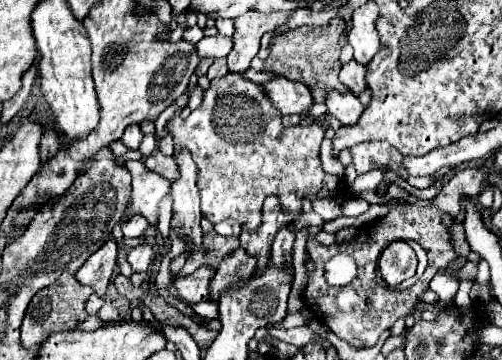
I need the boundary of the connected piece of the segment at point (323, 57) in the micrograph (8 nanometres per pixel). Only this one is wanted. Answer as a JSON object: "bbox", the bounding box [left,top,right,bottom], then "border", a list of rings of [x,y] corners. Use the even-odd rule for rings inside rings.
{"bbox":[263,17,349,103],"border":[[[335,17],[329,25],[323,25],[323,27],[303,25],[303,27],[297,27],[293,31],[277,33],[269,43],[271,53],[265,59],[265,69],[263,71],[273,71],[273,73],[279,73],[287,79],[305,83],[313,91],[315,103],[323,103],[327,99],[329,91],[349,93],[349,87],[345,87],[339,81],[339,69],[341,69],[339,37],[343,33],[343,27],[345,27],[345,21]]]}

